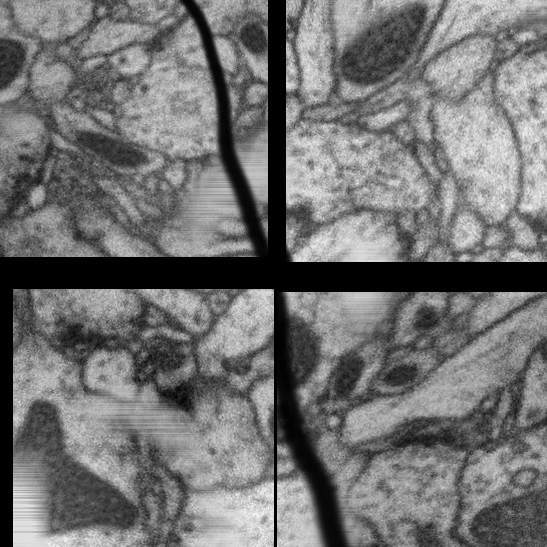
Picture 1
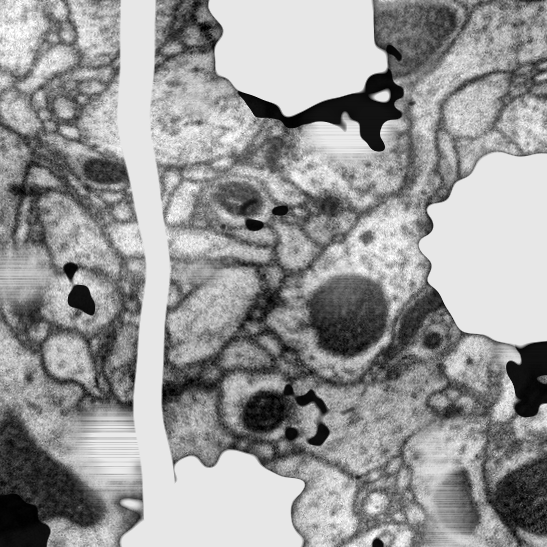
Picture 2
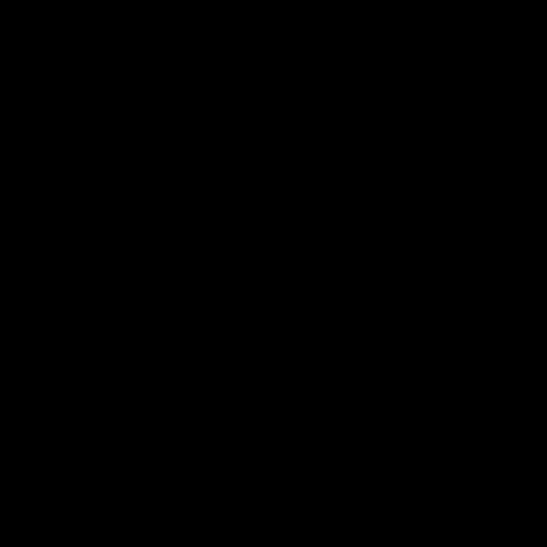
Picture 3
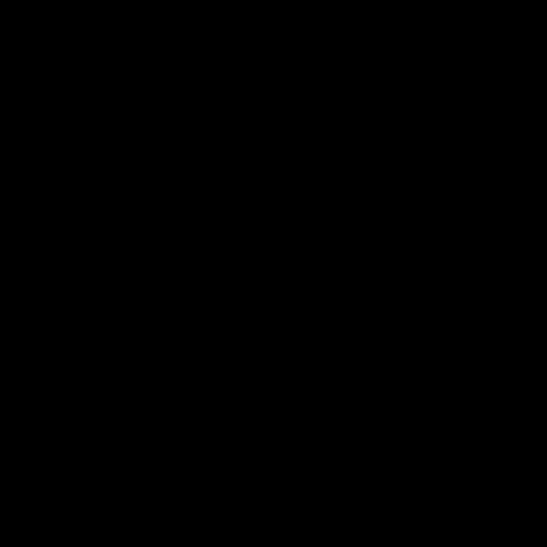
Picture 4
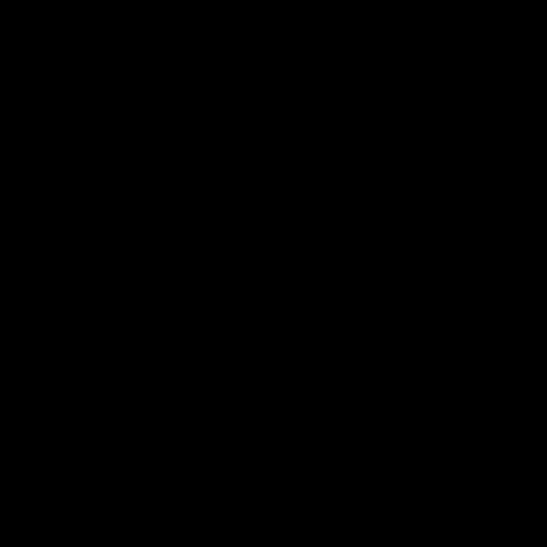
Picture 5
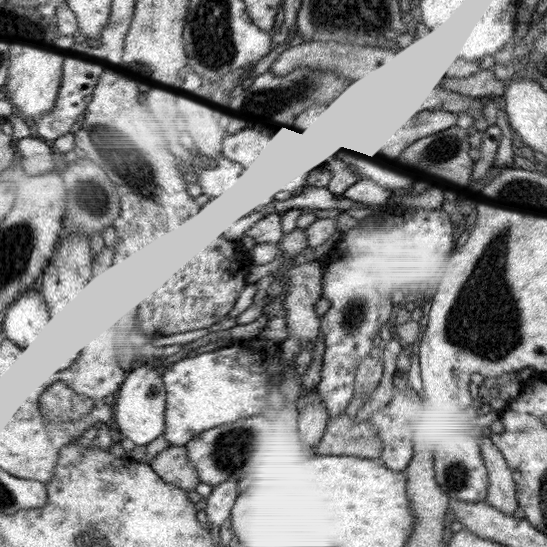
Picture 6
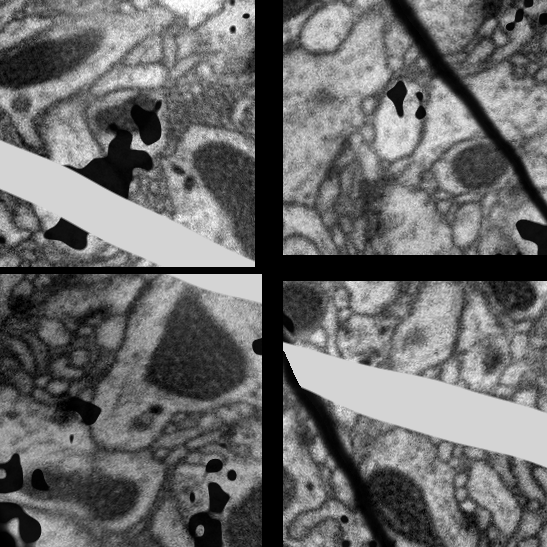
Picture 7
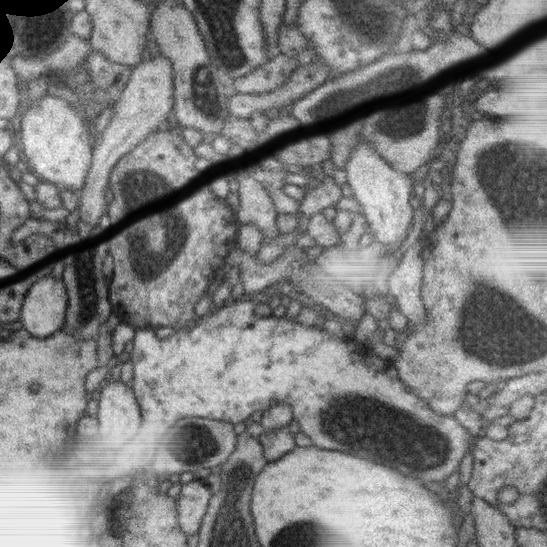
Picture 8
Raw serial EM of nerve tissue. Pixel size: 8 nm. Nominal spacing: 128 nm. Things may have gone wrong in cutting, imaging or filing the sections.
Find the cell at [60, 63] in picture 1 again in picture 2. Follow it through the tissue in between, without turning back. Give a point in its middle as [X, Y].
[14, 112]

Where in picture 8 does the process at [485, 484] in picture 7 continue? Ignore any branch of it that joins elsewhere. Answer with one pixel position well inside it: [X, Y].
[255, 209]

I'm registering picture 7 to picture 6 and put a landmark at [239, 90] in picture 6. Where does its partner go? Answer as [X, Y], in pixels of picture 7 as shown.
[544, 331]

